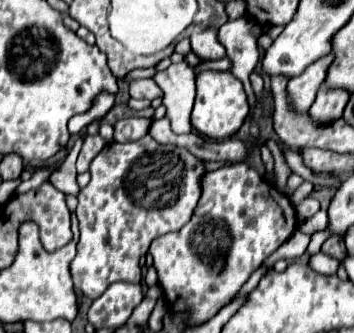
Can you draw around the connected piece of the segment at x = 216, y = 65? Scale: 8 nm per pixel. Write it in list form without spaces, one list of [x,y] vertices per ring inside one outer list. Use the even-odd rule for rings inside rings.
[[[228,57],[216,61],[202,61],[194,67],[196,74],[206,70],[230,71],[230,69],[231,63]]]

